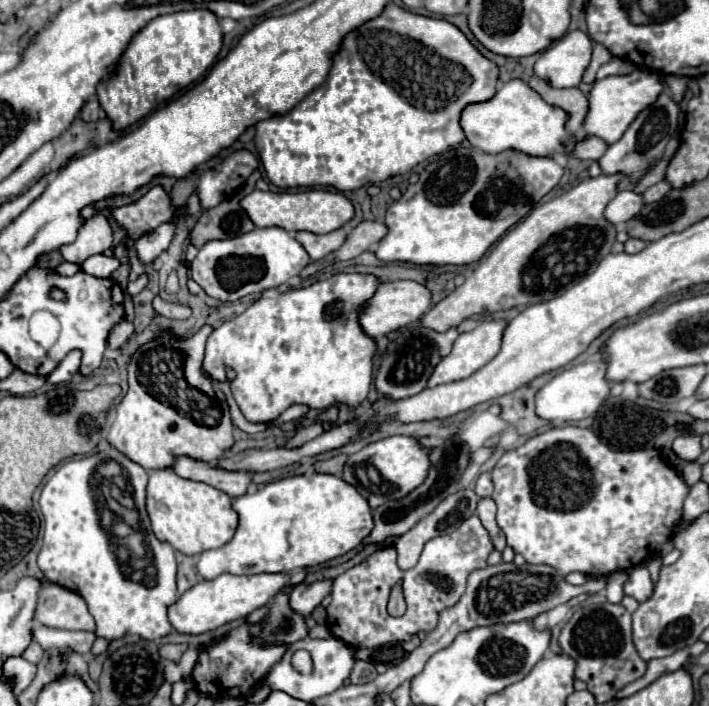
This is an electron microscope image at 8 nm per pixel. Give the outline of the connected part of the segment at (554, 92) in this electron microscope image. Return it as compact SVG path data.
M533 76L529 80L529 86L547 102L553 106L563 108L569 118L567 118L567 132L569 134L579 134L581 132L581 124L583 118L587 114L587 96L579 90L579 88L551 88L547 82L543 82L541 78Z

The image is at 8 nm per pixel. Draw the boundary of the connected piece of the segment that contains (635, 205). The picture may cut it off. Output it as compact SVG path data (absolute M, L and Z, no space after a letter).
M621 190L605 208L605 218L613 224L627 222L629 218L635 218L639 210L643 208L643 194L637 194L633 190Z

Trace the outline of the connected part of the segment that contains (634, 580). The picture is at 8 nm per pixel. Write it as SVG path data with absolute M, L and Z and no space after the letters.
M637 566L635 570L631 570L625 584L623 584L623 592L627 596L635 598L637 602L651 598L653 582L651 582L651 576L649 576L649 570L645 566Z

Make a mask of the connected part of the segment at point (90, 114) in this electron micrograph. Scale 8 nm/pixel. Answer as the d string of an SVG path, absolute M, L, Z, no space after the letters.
M89 98L79 116L81 116L85 122L95 122L95 120L99 118L99 102L97 102L97 98Z

